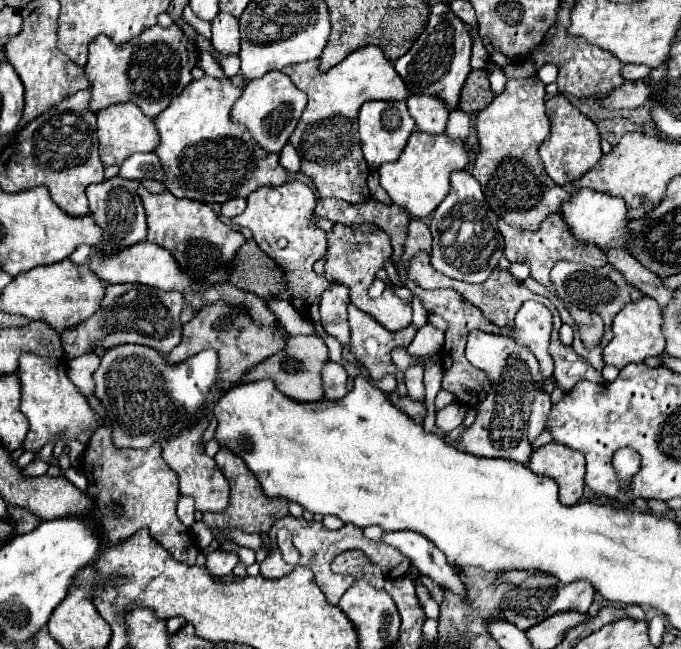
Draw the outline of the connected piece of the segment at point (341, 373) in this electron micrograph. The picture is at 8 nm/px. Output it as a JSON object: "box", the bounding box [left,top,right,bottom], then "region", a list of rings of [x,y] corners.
{"box":[322,363,350,399],"region":[[[326,363],[324,371],[322,371],[322,379],[324,379],[324,397],[326,399],[340,399],[348,393],[350,387],[350,375],[346,373],[346,369],[338,363]]]}

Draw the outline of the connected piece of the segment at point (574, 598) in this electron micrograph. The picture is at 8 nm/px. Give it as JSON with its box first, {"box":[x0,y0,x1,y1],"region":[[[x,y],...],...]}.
{"box":[502,575,596,631],"region":[[[536,575],[536,577],[526,579],[524,583],[520,583],[514,591],[510,591],[504,597],[502,609],[504,609],[504,615],[510,623],[514,623],[522,631],[528,631],[532,625],[538,625],[540,621],[544,621],[550,615],[560,613],[560,611],[586,613],[594,601],[594,595],[596,595],[596,589],[592,587],[590,581],[576,581],[576,583],[566,585],[552,575]]]}

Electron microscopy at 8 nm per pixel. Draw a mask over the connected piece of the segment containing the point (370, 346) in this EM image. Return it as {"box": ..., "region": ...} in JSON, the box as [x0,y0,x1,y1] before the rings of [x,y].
{"box":[348,305,416,397],"region":[[[354,305],[348,307],[348,323],[350,323],[350,333],[352,333],[352,351],[356,355],[356,359],[368,369],[372,381],[380,381],[384,375],[394,375],[396,381],[398,381],[398,387],[396,387],[396,395],[398,397],[404,397],[408,395],[406,393],[406,385],[404,385],[404,373],[396,369],[396,365],[392,363],[390,359],[390,351],[394,347],[408,347],[416,335],[416,327],[414,325],[408,325],[406,329],[400,329],[400,331],[388,331],[384,329],[376,319],[372,319],[368,313],[362,313],[360,309],[356,309]]]}

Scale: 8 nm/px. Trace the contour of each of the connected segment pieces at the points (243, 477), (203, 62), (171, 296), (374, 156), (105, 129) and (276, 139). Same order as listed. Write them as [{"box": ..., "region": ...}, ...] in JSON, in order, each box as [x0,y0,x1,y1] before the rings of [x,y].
[{"box":[204,449,288,539],"region":[[[220,449],[214,457],[218,469],[224,473],[224,477],[230,481],[230,505],[224,513],[204,513],[204,523],[206,527],[210,527],[218,539],[226,539],[226,531],[232,529],[240,529],[244,533],[268,533],[270,527],[274,525],[274,521],[282,519],[288,515],[288,501],[284,499],[270,499],[262,493],[260,483],[256,481],[256,477],[252,475],[252,471],[246,467],[246,463],[236,457],[232,451],[228,449]]]},{"box":[198,53,222,77],"region":[[[200,53],[200,59],[198,59],[198,65],[204,69],[204,73],[212,75],[212,77],[222,77],[222,69],[216,65],[216,61],[208,55],[208,53]]]},{"box":[62,283,184,359],"region":[[[140,283],[108,285],[100,313],[92,315],[82,325],[62,333],[62,347],[68,359],[80,357],[94,347],[110,349],[122,343],[138,343],[168,355],[182,339],[182,313],[184,297],[178,291],[160,291]]]},{"box":[358,101,414,169],"region":[[[368,101],[362,105],[360,115],[358,115],[358,133],[360,133],[360,147],[364,153],[366,163],[372,169],[378,169],[382,163],[390,163],[396,161],[410,137],[410,133],[414,131],[414,121],[406,109],[404,101]]]},{"box":[98,103,160,165],"region":[[[122,103],[98,111],[98,137],[100,137],[100,159],[104,165],[122,165],[132,153],[150,153],[160,143],[156,125],[146,117],[138,105]]]},{"box":[232,71,306,153],"region":[[[268,71],[260,79],[252,79],[246,87],[242,97],[232,107],[232,121],[242,123],[250,129],[252,137],[266,149],[280,153],[286,141],[290,139],[296,123],[306,107],[306,93],[302,93],[288,75],[282,71]]]}]

